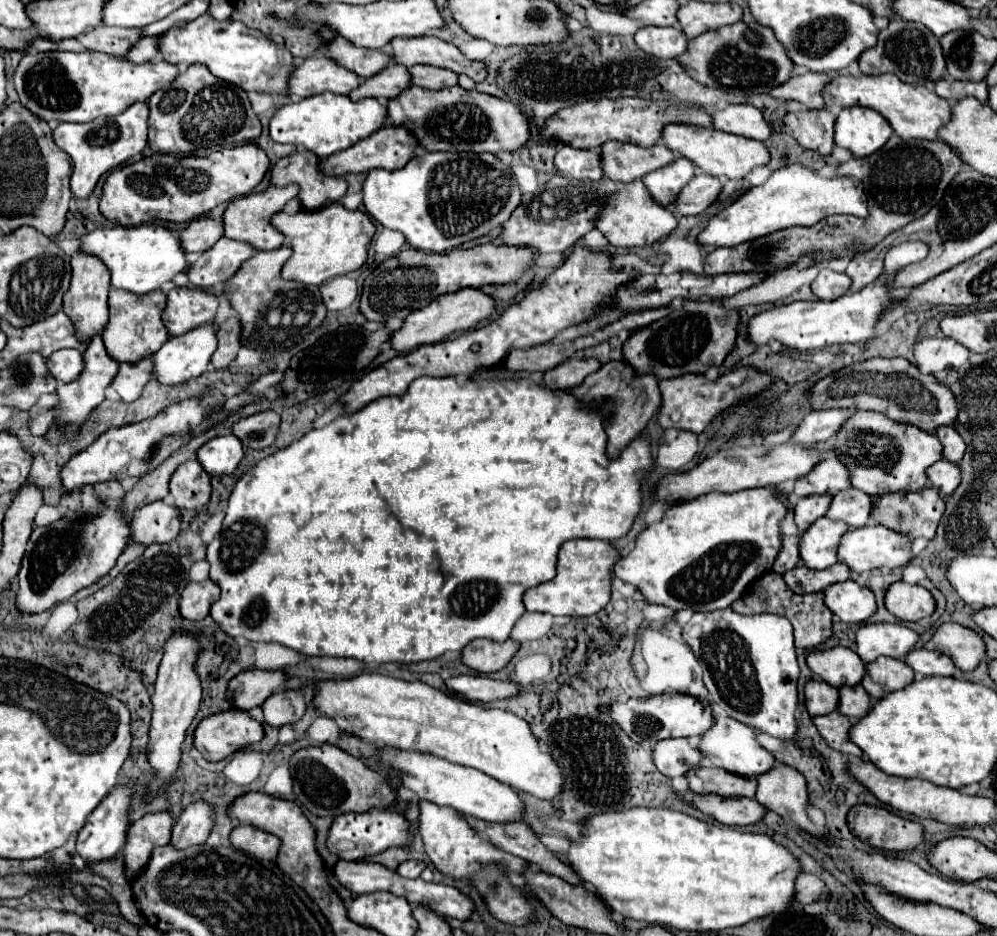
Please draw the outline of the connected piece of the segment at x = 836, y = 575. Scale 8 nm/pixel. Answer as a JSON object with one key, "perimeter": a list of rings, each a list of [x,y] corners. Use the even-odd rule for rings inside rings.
{"perimeter":[[[835,563],[833,567],[827,567],[821,571],[813,571],[809,567],[795,567],[787,571],[783,577],[793,593],[803,595],[803,593],[819,593],[833,583],[849,581],[851,571],[849,567],[845,567],[845,563]]]}

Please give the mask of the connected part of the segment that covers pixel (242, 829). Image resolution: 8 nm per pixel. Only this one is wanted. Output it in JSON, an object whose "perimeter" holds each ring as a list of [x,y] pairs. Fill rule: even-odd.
{"perimeter":[[[239,825],[231,833],[231,845],[255,855],[257,859],[269,859],[269,861],[273,859],[275,861],[281,841],[275,835],[261,831],[253,825]]]}

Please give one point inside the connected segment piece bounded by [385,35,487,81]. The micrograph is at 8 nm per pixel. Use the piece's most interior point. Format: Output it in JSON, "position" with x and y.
{"position":[428,50]}

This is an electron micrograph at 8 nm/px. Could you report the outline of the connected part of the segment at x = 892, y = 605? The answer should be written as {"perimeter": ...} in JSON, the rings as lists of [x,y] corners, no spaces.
{"perimeter":[[[905,581],[893,583],[885,597],[887,609],[903,621],[919,621],[935,611],[933,595],[921,585],[909,585]]]}

